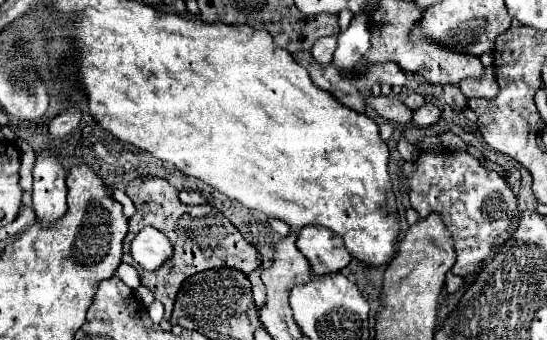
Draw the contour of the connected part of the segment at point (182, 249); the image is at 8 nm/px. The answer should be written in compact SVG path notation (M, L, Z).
M147 177L147 179L135 179L135 183L129 183L125 187L127 197L131 197L135 205L135 215L131 217L129 233L123 241L123 263L129 263L137 267L135 259L129 253L129 245L139 233L139 229L153 225L155 229L161 229L173 245L173 257L163 263L157 271L143 271L139 269L141 275L141 285L149 287L155 295L157 301L163 303L165 307L165 319L171 317L175 295L181 287L181 283L199 271L205 269L217 269L217 267L235 267L243 273L251 273L261 265L261 255L259 251L245 241L245 237L237 231L237 227L215 207L211 205L185 205L179 201L179 191L171 187L165 179L159 177Z

